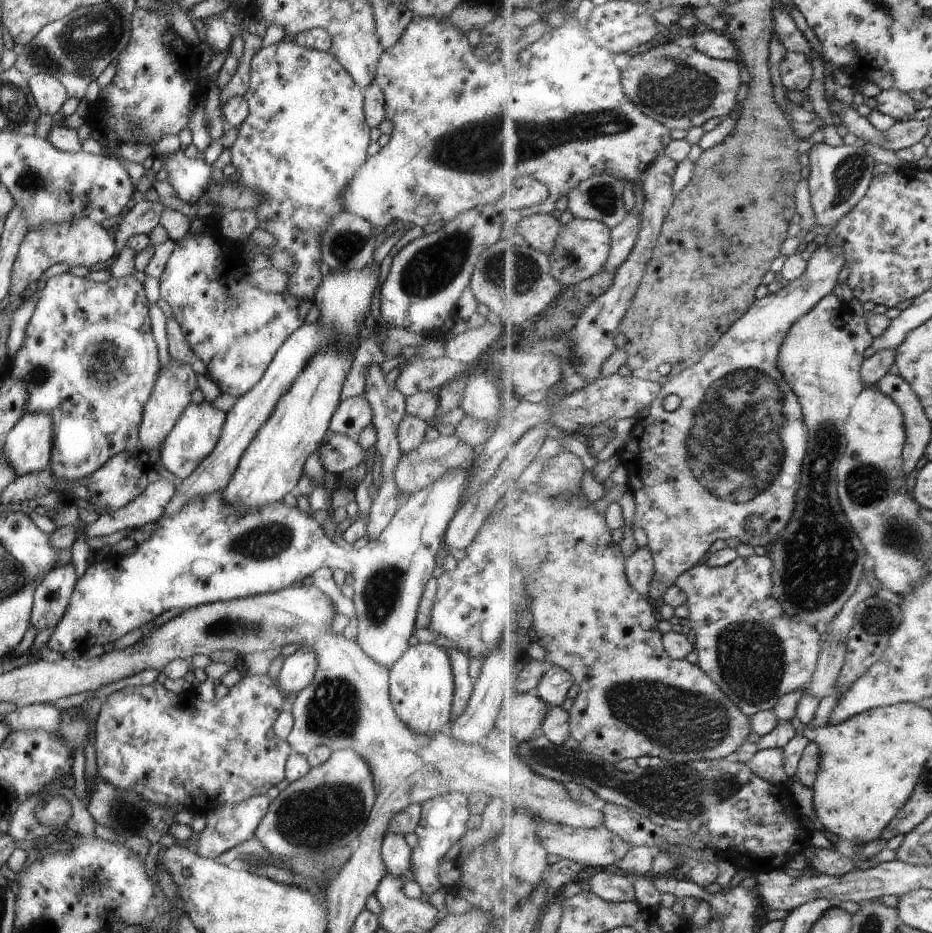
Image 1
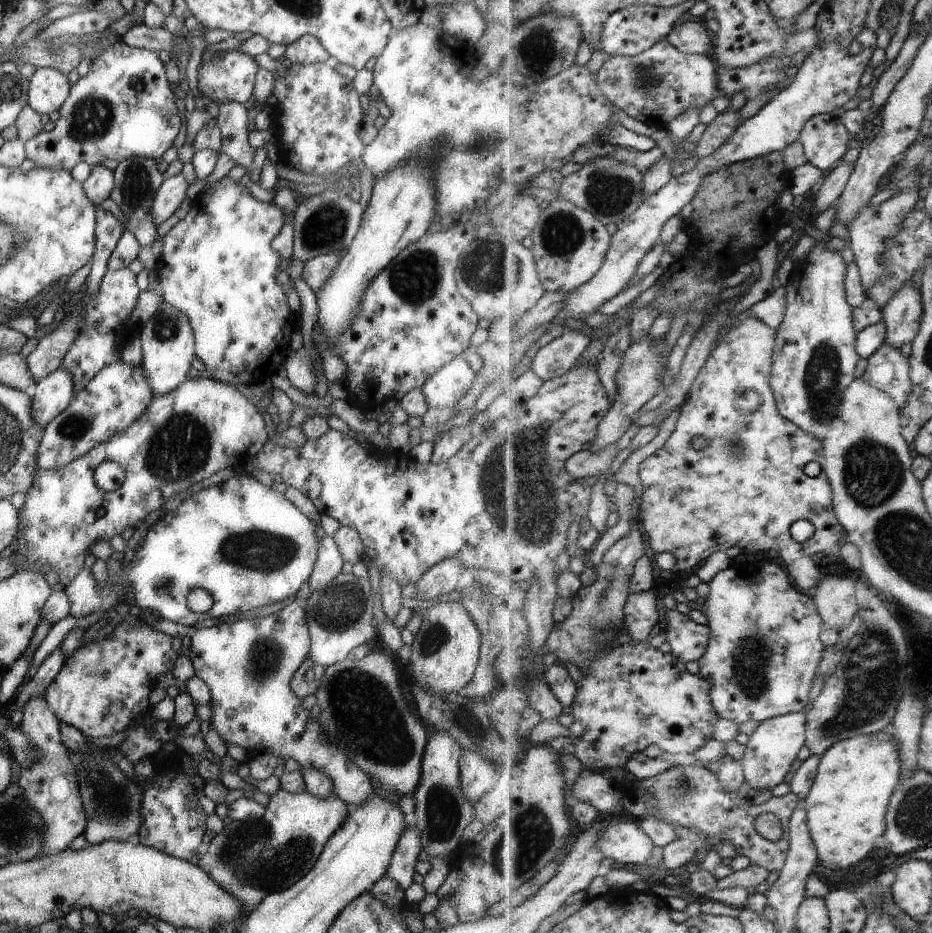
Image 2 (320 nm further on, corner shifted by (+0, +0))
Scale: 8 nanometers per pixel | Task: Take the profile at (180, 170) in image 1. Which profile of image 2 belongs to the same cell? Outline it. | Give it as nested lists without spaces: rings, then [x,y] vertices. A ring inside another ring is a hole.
[[[120,40],[115,41],[108,48],[105,48],[105,51],[95,56],[85,76],[79,78],[74,84],[71,84],[63,105],[58,109],[59,119],[55,122],[55,128],[50,132],[40,131],[24,143],[25,158],[31,161],[31,166],[33,168],[59,168],[59,170],[65,171],[70,171],[71,168],[80,162],[84,162],[90,168],[92,165],[103,164],[107,159],[116,160],[118,162],[119,160],[125,160],[125,158],[131,158],[131,156],[145,156],[145,158],[151,158],[151,160],[160,160],[164,157],[164,153],[173,145],[179,128],[181,128],[180,117],[178,109],[176,108],[177,104],[175,104],[176,97],[169,89],[169,83],[166,80],[165,72],[164,65],[160,62],[156,53],[126,46]]]

